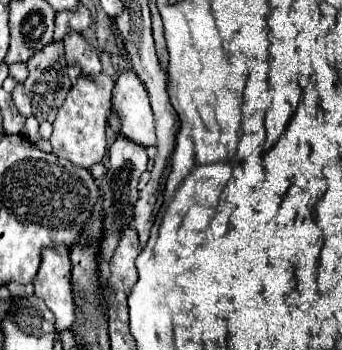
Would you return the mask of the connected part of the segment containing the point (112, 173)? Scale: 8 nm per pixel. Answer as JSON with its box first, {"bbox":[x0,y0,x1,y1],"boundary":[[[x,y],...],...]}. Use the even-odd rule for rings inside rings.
{"bbox":[99,137,147,283],"boundary":[[[117,137],[117,141],[111,145],[109,149],[109,169],[107,175],[101,183],[101,195],[103,195],[103,207],[105,207],[105,239],[101,243],[101,255],[99,255],[99,271],[101,271],[101,283],[107,283],[109,277],[109,259],[117,247],[117,239],[121,237],[121,227],[127,227],[133,215],[133,203],[137,201],[139,189],[137,189],[137,181],[139,175],[147,169],[147,153],[145,147],[125,139],[125,137]]]}

